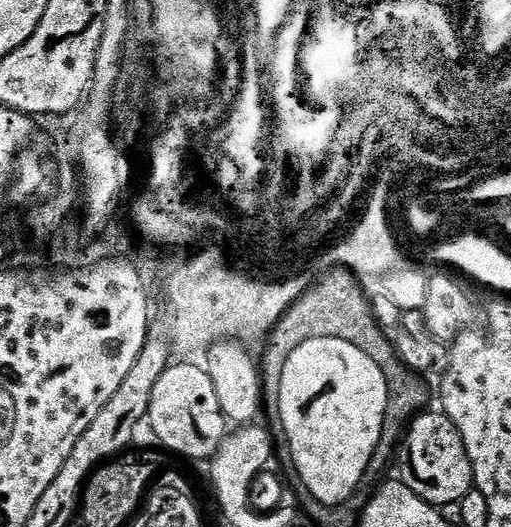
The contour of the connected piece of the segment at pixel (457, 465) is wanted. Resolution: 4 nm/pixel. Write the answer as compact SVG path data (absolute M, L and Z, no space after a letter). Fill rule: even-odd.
M423 413L411 422L404 435L404 442L400 447L400 463L402 459L401 482L406 484L408 489L412 489L426 503L433 503L440 508L449 503L461 503L462 498L474 487L474 474L472 465L468 461L468 453L464 449L464 441L456 429L454 422L444 413L430 415Z

